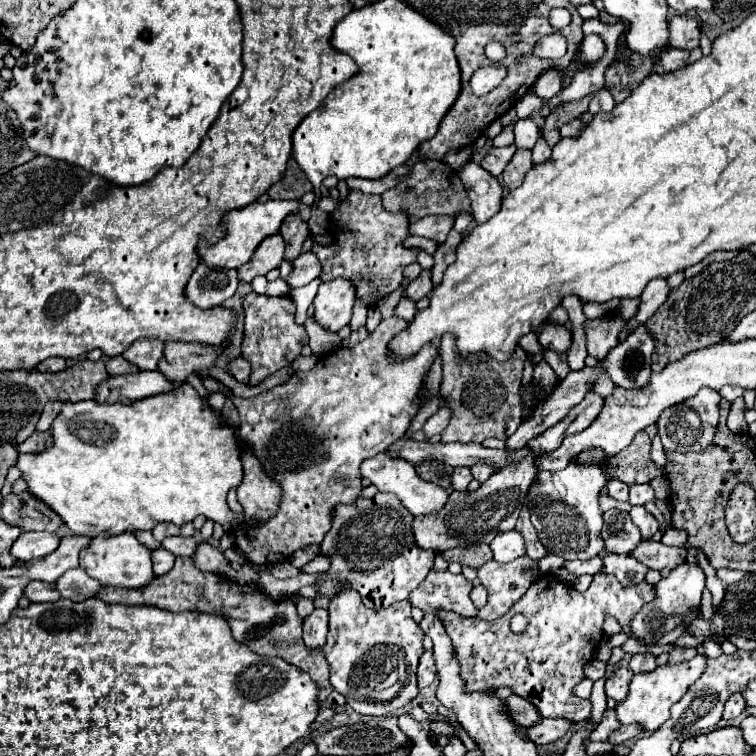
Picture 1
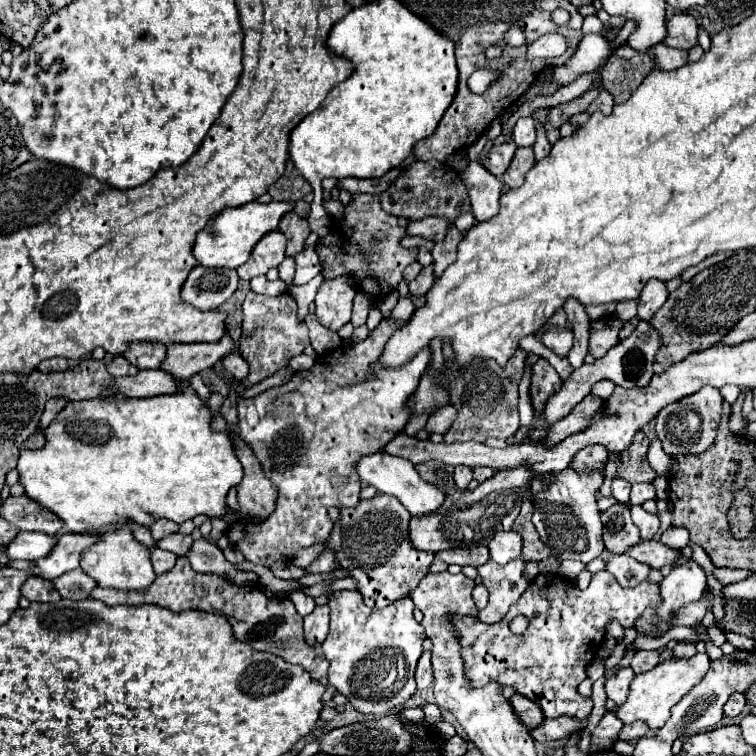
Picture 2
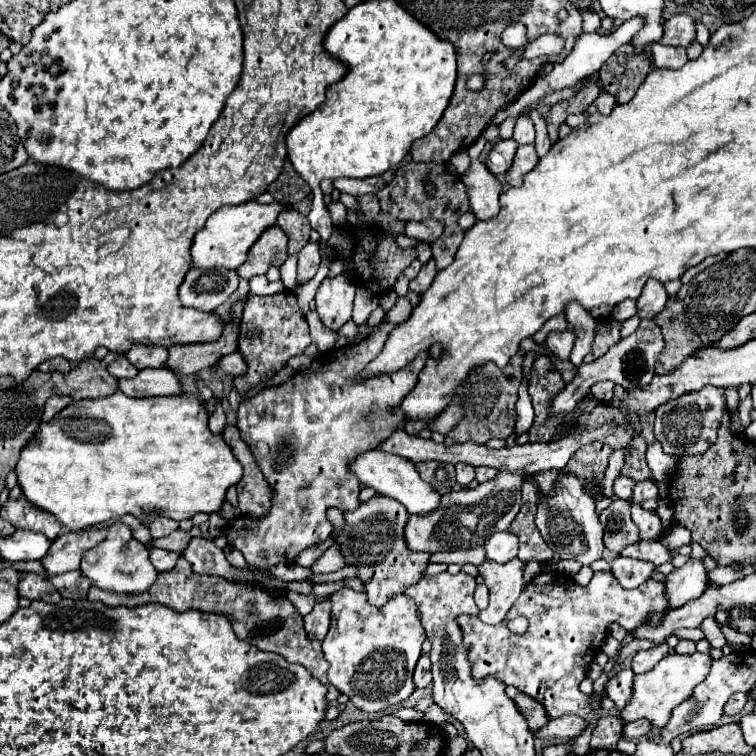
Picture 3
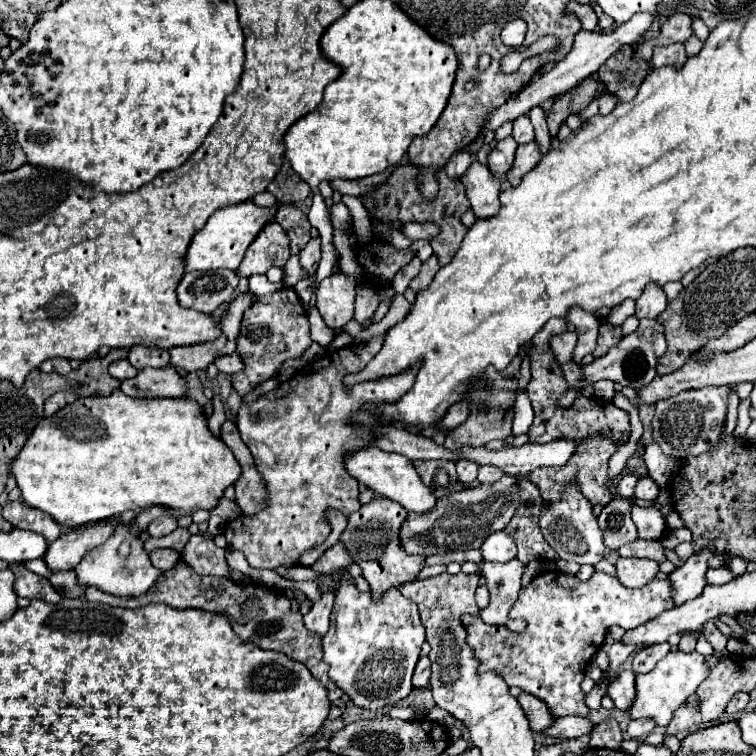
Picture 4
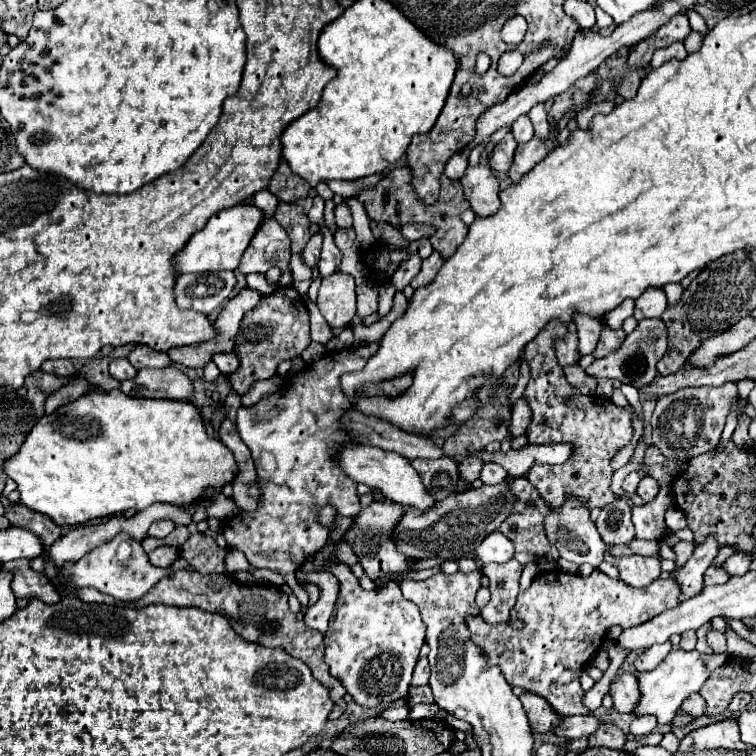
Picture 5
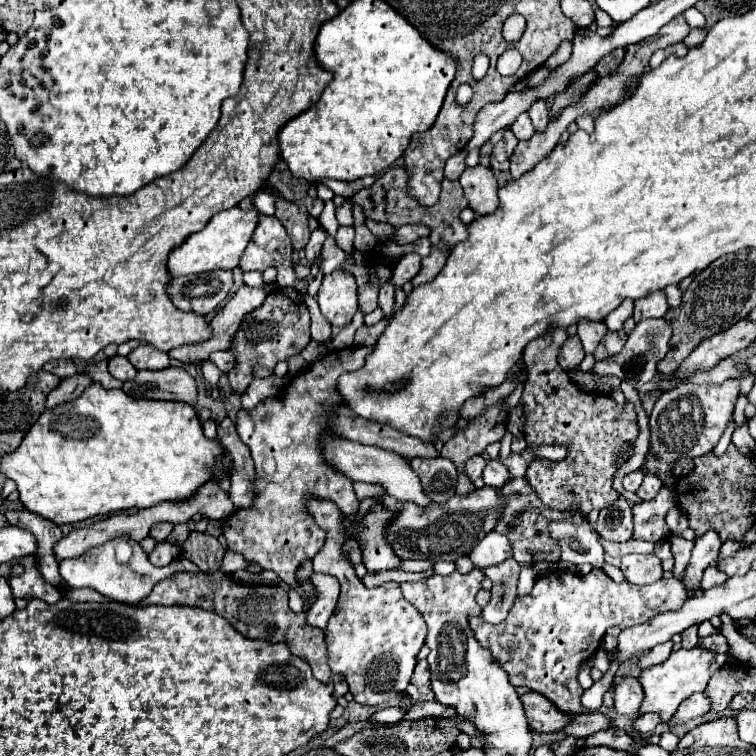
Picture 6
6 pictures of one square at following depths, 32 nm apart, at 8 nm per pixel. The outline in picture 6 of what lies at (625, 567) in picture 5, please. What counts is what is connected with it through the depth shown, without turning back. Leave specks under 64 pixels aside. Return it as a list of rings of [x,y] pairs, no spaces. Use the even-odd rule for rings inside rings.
[[[628,554],[622,558],[620,570],[632,584],[652,584],[664,574],[660,558],[654,554]]]

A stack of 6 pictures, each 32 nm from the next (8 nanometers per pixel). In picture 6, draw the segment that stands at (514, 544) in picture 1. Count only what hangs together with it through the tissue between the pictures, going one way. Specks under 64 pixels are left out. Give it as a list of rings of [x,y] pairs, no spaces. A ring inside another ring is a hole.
[[[488,532],[468,556],[476,568],[484,570],[488,566],[494,566],[512,558],[512,548],[508,544],[508,538],[504,538],[498,532]]]

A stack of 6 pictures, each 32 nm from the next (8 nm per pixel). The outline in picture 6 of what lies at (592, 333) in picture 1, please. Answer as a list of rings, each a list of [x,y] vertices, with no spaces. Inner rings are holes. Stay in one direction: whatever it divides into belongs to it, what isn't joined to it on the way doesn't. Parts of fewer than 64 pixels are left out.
[[[618,330],[618,332],[610,332],[602,342],[600,348],[596,348],[594,356],[596,360],[606,360],[610,356],[616,356],[622,348],[624,348],[624,340],[626,340],[626,332]]]

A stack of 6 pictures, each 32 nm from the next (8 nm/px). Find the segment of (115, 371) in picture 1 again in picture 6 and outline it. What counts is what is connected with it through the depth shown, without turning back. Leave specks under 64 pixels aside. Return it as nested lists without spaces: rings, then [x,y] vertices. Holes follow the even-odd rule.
[[[112,356],[110,360],[108,360],[108,370],[110,370],[110,374],[114,376],[114,378],[118,378],[118,380],[122,380],[122,382],[126,382],[126,380],[134,380],[134,376],[136,376],[136,368],[128,362],[128,358],[124,358],[124,356]]]

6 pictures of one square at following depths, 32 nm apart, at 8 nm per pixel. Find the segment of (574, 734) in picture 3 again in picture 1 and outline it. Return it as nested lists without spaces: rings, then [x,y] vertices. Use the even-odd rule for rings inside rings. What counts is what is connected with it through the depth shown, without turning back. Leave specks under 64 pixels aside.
[[[544,718],[538,724],[534,724],[532,728],[524,728],[524,736],[528,736],[534,744],[548,744],[554,742],[558,738],[562,738],[570,728],[574,728],[576,724],[564,718]]]

